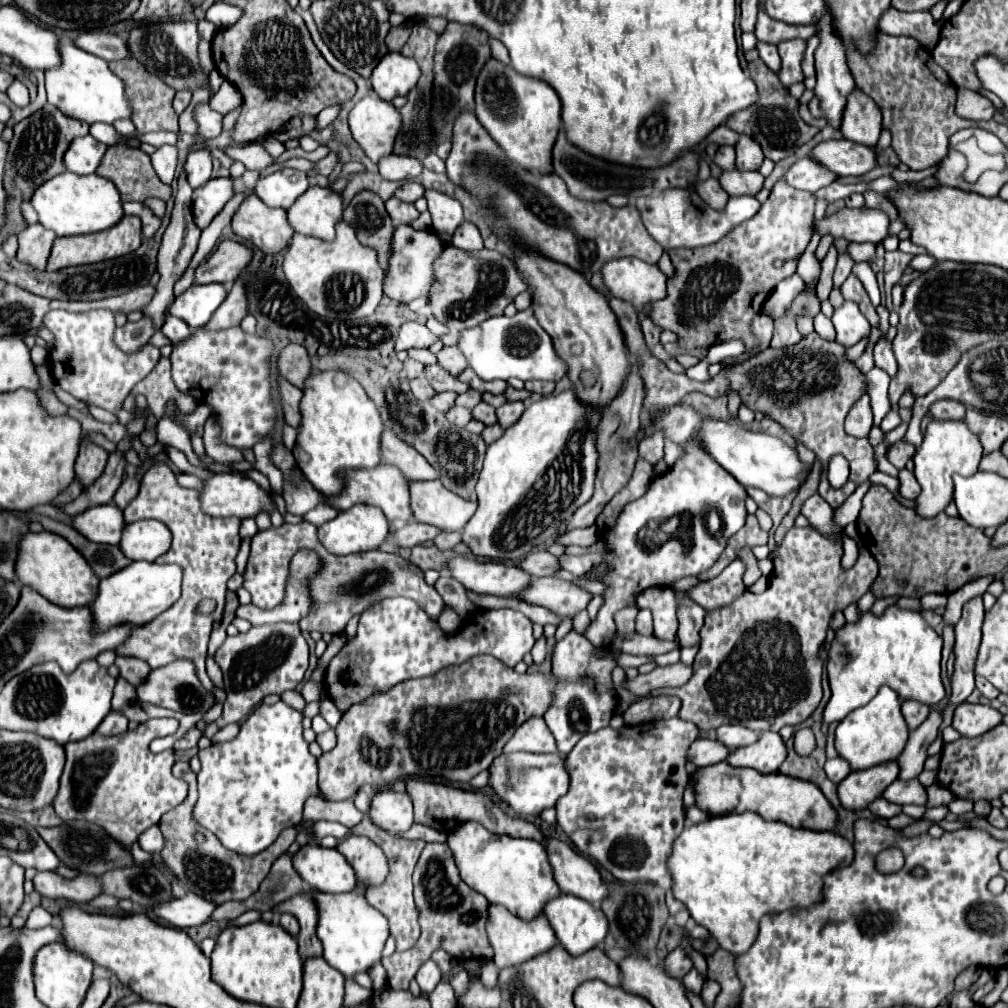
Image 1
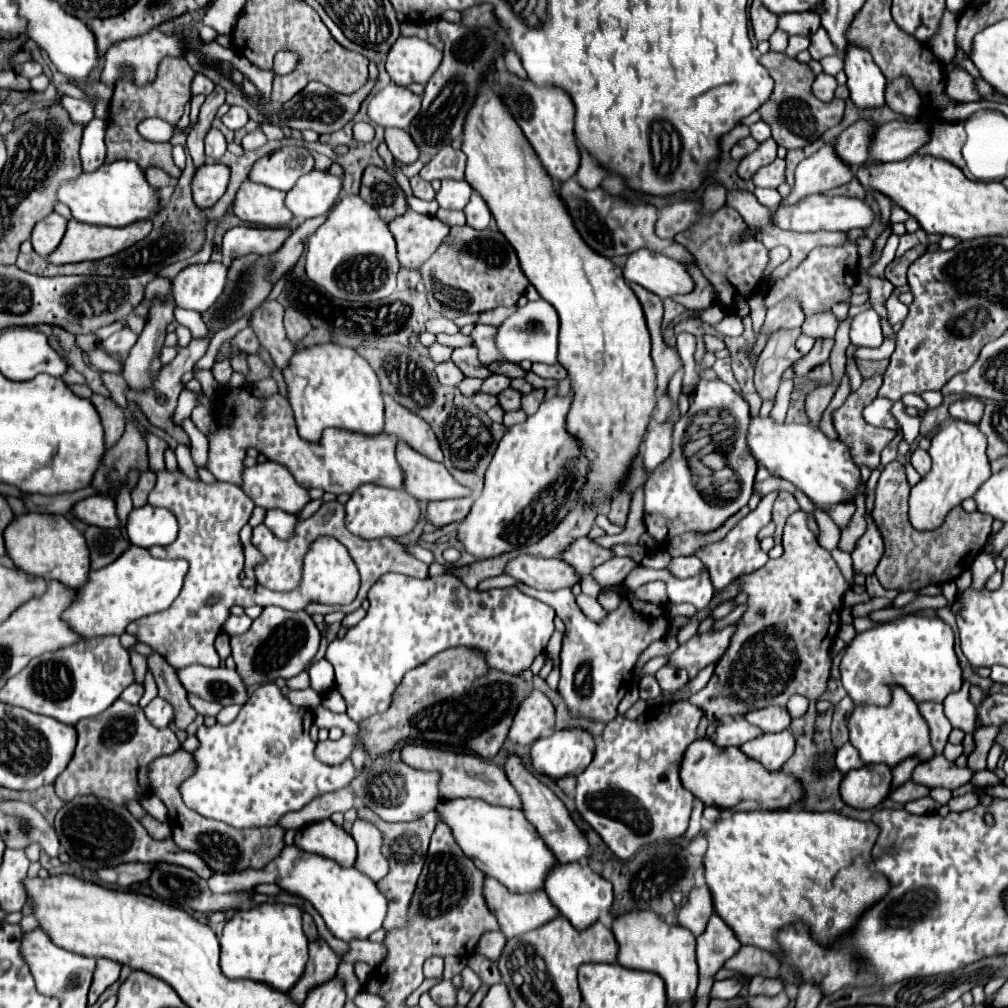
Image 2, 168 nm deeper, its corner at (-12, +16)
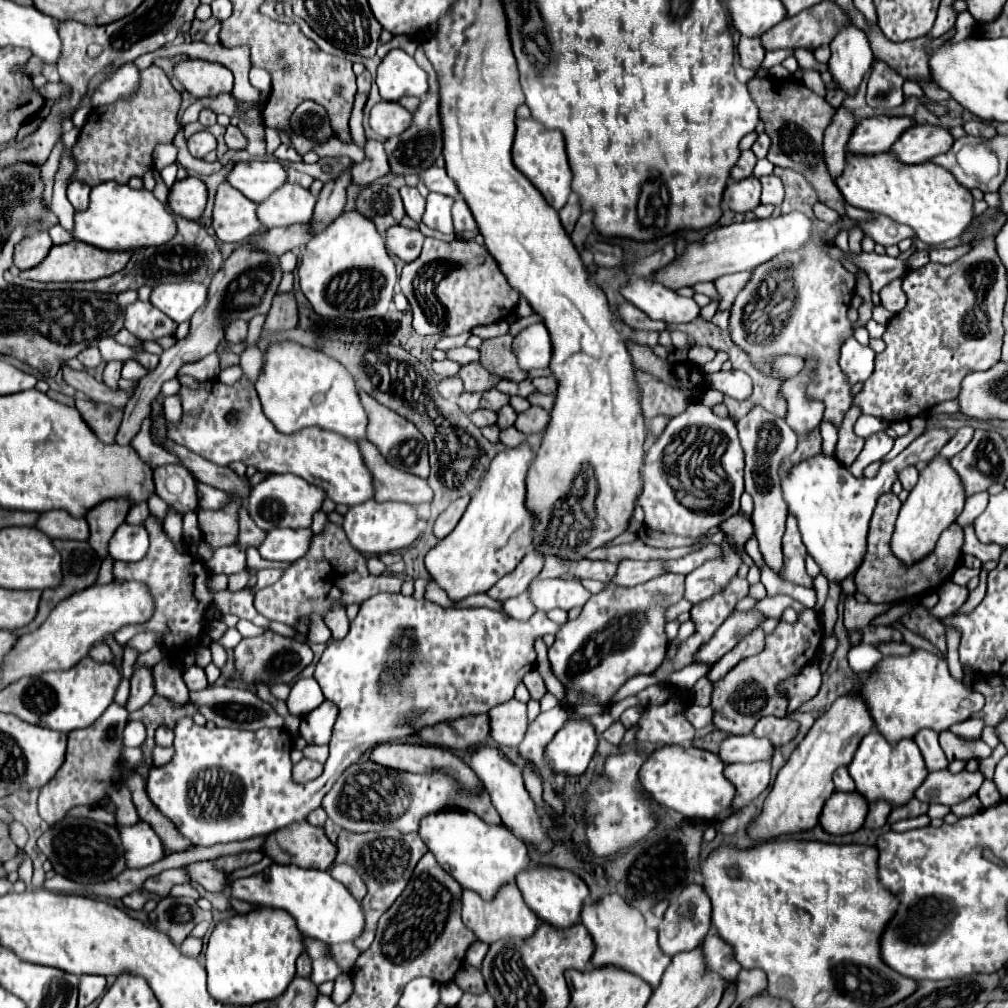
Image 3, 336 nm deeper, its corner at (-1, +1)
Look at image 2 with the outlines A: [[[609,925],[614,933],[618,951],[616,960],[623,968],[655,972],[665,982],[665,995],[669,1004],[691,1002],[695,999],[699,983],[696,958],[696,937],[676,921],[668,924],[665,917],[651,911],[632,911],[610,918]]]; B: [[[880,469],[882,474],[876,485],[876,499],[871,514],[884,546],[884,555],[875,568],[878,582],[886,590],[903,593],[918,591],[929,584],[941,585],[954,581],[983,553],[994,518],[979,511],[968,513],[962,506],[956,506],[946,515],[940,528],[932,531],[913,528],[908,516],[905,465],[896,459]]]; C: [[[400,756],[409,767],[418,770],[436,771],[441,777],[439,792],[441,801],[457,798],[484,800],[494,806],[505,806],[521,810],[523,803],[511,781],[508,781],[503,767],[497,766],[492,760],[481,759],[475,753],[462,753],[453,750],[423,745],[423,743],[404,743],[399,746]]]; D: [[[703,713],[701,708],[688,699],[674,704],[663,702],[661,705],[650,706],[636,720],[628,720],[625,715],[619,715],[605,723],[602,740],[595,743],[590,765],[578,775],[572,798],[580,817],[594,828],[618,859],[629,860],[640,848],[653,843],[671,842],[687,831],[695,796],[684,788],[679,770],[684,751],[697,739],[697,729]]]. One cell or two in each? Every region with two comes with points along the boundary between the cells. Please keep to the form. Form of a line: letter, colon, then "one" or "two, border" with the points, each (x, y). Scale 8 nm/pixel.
A: one
B: one
C: one
D: one

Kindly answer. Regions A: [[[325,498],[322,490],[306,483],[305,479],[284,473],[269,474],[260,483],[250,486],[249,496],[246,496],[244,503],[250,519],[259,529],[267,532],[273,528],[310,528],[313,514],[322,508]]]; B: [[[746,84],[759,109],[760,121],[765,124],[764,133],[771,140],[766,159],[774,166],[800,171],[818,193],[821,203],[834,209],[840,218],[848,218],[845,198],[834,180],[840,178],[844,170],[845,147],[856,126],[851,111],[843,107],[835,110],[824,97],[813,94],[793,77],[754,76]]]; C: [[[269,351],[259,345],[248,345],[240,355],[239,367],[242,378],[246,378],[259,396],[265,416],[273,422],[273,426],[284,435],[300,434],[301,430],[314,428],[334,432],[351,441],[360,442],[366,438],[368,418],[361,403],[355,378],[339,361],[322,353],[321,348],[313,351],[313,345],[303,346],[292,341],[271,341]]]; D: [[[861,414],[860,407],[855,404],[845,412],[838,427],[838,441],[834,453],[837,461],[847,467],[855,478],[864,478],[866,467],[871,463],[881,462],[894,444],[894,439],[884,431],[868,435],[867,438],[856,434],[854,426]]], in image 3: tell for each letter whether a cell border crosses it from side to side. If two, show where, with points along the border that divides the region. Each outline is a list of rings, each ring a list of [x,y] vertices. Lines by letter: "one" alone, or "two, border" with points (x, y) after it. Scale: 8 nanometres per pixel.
A: one
B: two, border (836, 110), (823, 133), (821, 146), (825, 169), (834, 179)
C: two, border (264, 351), (264, 365), (255, 384)
D: two, border (865, 438), (860, 453), (847, 467)

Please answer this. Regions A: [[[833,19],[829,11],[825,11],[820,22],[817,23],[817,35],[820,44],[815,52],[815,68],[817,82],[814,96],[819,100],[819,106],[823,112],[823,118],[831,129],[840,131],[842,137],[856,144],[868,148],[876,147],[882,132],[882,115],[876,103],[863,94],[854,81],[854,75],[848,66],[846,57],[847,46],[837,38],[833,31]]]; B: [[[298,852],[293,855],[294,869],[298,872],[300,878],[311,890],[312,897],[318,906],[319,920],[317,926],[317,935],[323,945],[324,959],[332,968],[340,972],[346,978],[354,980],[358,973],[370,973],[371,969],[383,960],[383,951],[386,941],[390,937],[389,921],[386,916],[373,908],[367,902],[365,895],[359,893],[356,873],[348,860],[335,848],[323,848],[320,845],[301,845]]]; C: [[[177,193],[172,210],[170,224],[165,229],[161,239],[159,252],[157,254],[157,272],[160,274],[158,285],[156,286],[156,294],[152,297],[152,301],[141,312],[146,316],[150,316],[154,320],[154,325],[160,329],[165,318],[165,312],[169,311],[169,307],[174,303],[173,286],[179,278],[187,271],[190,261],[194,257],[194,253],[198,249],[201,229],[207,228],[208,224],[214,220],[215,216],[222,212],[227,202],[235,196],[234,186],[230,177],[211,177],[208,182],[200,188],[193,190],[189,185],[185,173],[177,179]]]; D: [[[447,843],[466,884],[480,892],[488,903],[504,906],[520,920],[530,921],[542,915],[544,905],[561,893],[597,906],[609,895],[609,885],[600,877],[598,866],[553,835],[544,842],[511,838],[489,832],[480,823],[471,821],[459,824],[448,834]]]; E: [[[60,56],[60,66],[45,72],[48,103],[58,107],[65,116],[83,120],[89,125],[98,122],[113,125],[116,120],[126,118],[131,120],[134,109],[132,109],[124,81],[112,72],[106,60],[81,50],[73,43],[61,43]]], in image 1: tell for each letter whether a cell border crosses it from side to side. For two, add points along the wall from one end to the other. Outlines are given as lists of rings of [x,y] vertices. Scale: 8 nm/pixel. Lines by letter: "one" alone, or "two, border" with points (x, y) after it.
A: two, border (857, 87), (847, 97), (839, 130)
B: two, border (311, 890), (314, 889), (328, 893), (357, 890)
C: two, border (193, 190), (191, 204), (193, 221), (201, 228)
D: two, border (544, 842), (555, 882), (561, 892)
E: one

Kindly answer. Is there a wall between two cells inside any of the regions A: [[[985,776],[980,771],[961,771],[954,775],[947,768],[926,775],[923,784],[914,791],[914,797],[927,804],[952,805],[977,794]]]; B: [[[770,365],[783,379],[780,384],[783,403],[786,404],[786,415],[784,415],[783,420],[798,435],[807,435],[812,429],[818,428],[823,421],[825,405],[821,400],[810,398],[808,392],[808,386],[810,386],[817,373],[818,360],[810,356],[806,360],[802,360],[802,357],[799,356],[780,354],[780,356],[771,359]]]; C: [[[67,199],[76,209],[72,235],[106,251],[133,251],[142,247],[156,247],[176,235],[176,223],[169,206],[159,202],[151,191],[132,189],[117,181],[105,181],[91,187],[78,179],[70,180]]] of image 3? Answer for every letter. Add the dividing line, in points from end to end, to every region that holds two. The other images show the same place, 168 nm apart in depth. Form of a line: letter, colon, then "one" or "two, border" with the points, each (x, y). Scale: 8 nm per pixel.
A: one
B: two, border (804, 360), (803, 368), (795, 376), (783, 380)
C: two, border (92, 187), (89, 192), (88, 204), (84, 209), (75, 210)

